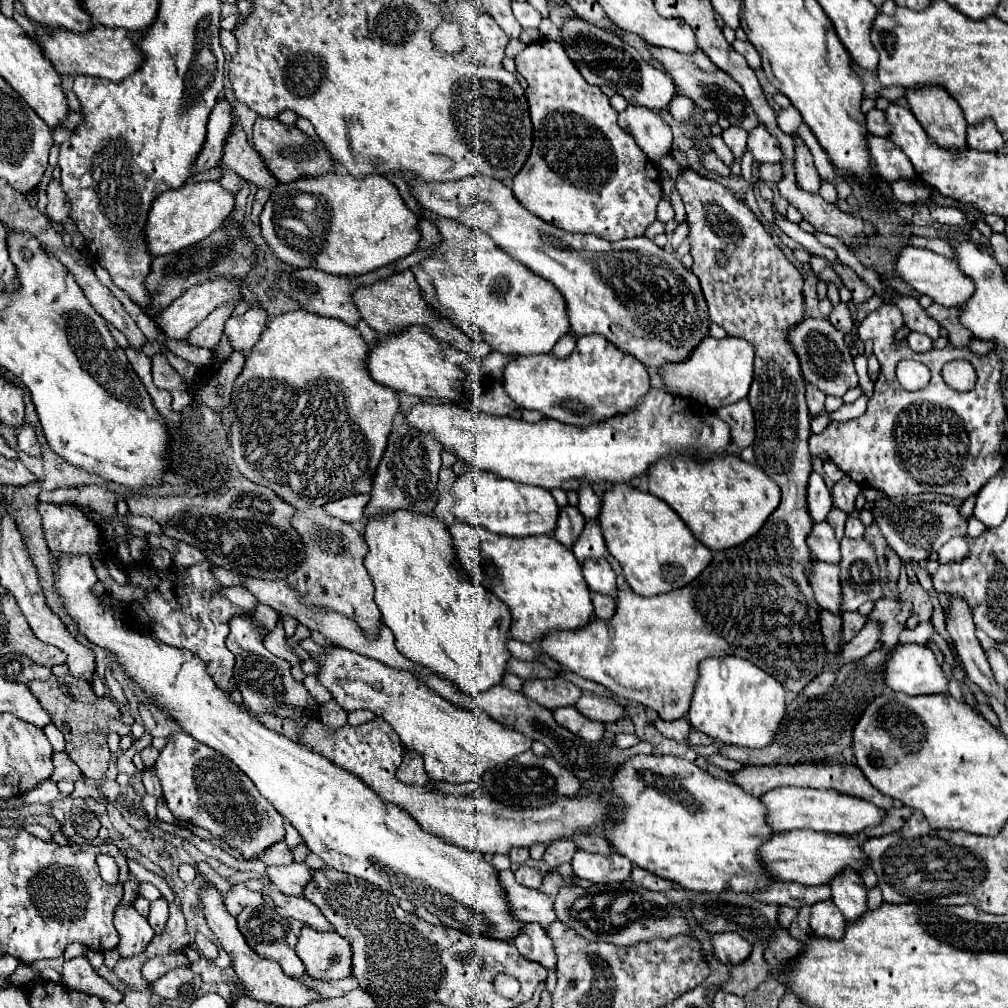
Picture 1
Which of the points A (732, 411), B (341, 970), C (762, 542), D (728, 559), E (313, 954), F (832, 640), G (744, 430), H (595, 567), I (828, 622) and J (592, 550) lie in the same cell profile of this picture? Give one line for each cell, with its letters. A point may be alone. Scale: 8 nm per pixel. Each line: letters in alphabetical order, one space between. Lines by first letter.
A G
B E
C D
F I
H
J

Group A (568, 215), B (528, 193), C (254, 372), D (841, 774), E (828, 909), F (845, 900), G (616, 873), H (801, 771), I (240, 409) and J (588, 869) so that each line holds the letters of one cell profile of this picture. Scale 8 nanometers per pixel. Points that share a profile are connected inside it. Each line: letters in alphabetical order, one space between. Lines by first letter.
A B
C I
D H
E
F
G J

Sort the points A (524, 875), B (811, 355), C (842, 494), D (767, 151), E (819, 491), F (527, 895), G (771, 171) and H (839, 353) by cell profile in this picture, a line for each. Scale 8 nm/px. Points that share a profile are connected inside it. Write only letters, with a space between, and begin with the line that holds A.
A
B H
C
D
E
F
G

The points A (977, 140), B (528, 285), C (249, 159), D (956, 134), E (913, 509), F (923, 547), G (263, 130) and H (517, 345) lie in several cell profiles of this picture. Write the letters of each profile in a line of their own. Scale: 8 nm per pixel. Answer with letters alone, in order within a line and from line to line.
A
B H
C
D
E F
G

